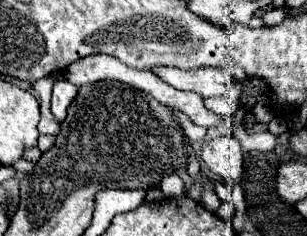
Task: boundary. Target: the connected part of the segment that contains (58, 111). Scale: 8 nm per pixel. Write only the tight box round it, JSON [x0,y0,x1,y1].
[51,80,77,120]

